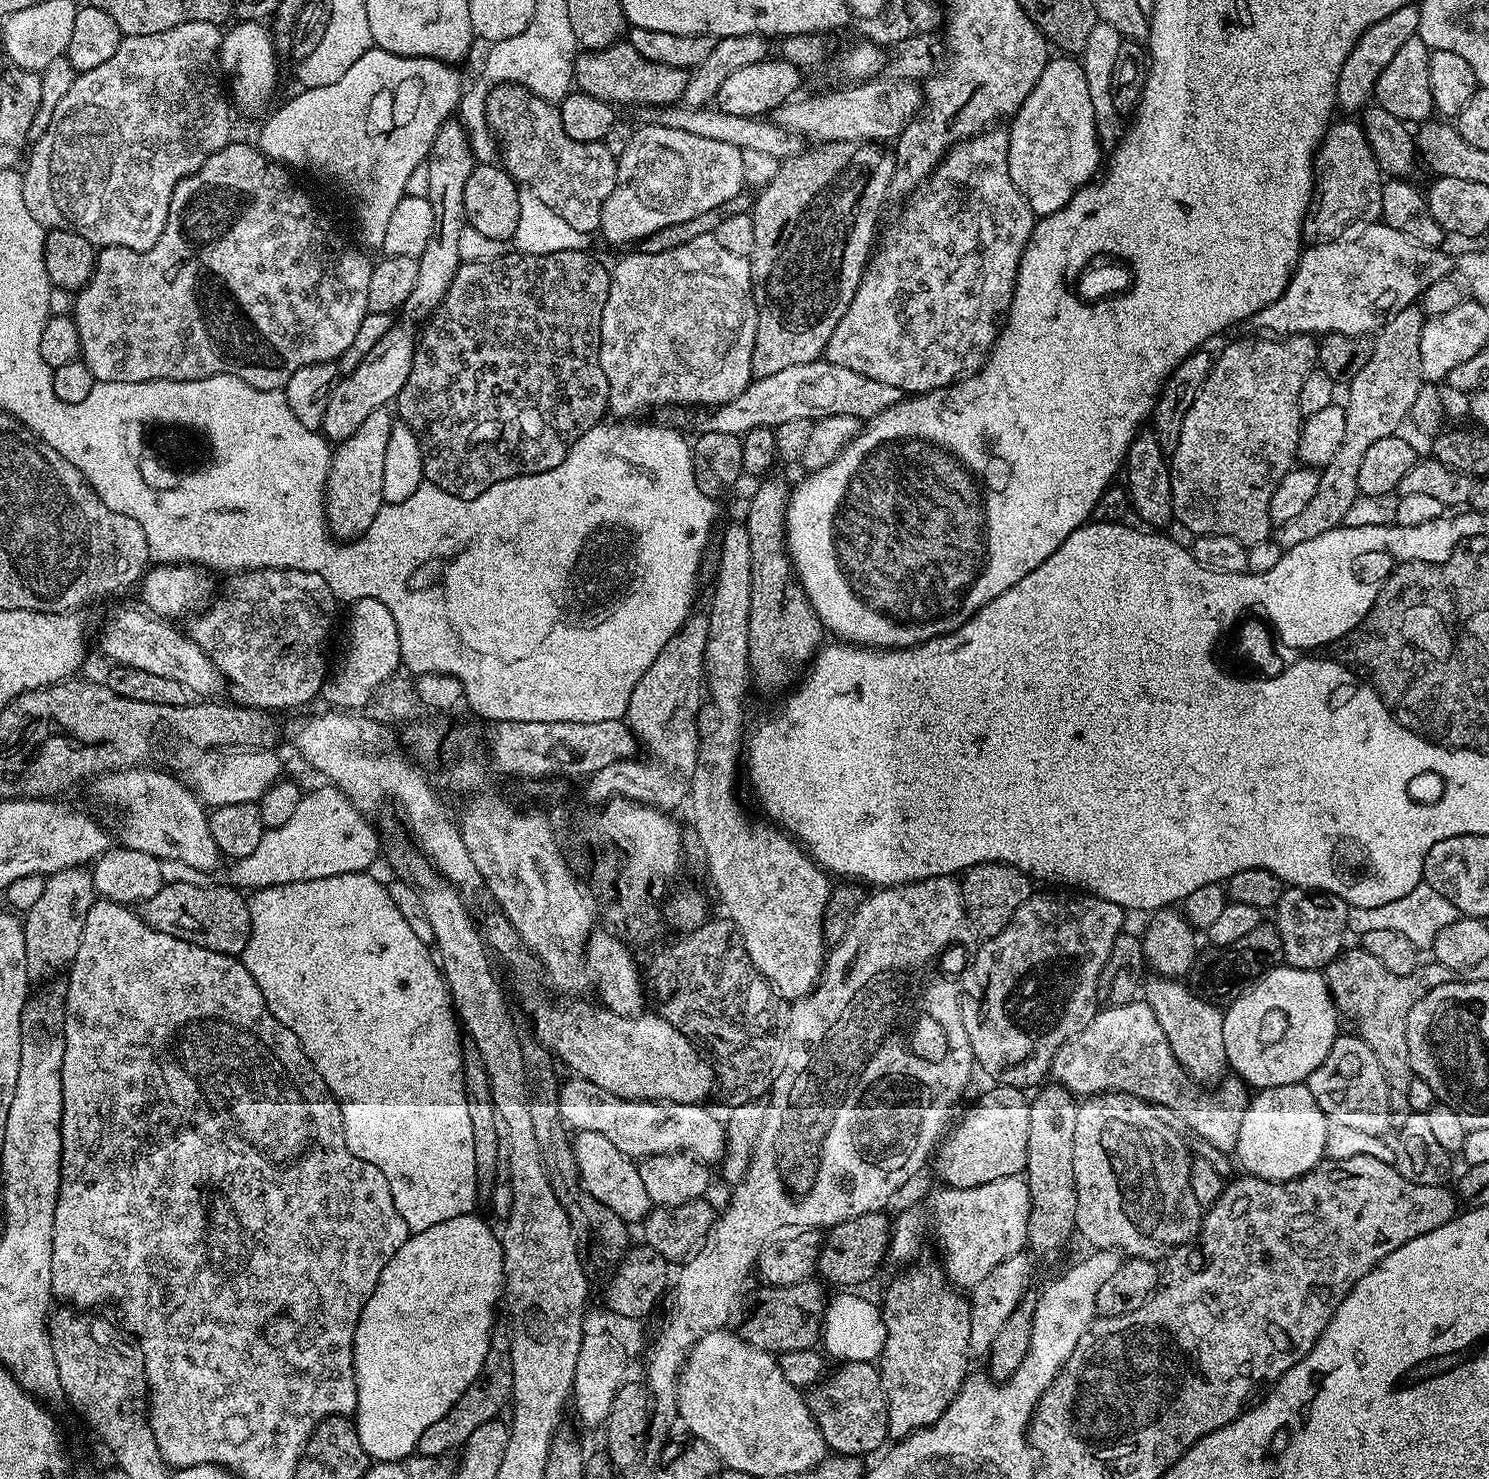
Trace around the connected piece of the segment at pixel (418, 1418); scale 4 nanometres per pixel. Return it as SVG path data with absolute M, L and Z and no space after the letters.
M469 1214L469 1215L466 1215L466 1216L459 1216L459 1217L458 1217L458 1218L450 1218L450 1219L449 1219L449 1220L447 1220L447 1221L446 1221L446 1222L438 1222L438 1226L430 1226L430 1230L422 1230L422 1231L421 1231L421 1232L414 1232L414 1233L411 1233L411 1235L409 1235L409 1237L408 1237L408 1241L407 1241L407 1242L406 1242L406 1243L405 1243L405 1244L403 1244L403 1245L402 1245L402 1247L401 1247L401 1248L400 1248L400 1249L398 1249L398 1250L397 1250L397 1252L396 1252L396 1253L395 1253L395 1254L394 1254L394 1258L390 1258L390 1262L386 1262L386 1270L382 1270L382 1274L381 1274L381 1275L380 1275L380 1277L379 1277L379 1278L378 1278L378 1286L374 1286L374 1294L370 1294L370 1298L369 1298L369 1299L368 1299L368 1301L367 1301L367 1302L366 1302L366 1306L362 1306L362 1314L361 1314L361 1315L360 1315L360 1317L359 1317L359 1318L358 1318L358 1326L357 1326L357 1327L356 1327L356 1329L355 1329L355 1330L354 1330L354 1342L353 1342L353 1343L352 1343L352 1362L353 1362L353 1364L354 1364L354 1374L355 1374L355 1375L356 1375L356 1411L355 1411L355 1413L354 1413L354 1423L355 1423L355 1425L356 1425L356 1429L357 1429L357 1430L358 1430L358 1438L359 1438L359 1439L360 1439L360 1441L361 1441L361 1442L362 1442L362 1450L366 1450L366 1454L367 1454L367 1455L368 1455L368 1456L369 1456L369 1458L371 1458L371 1459L372 1459L372 1460L373 1460L373 1461L376 1461L376 1462L379 1462L379 1461L382 1461L382 1460L404 1460L404 1459L405 1459L405 1458L407 1458L407 1457L408 1457L408 1456L410 1456L410 1455L413 1455L413 1453L415 1453L415 1452L416 1452L416 1447L417 1447L417 1446L418 1446L418 1438L422 1438L422 1434L423 1434L423 1432L424 1432L424 1431L426 1431L426 1430L427 1430L427 1429L428 1429L428 1428L429 1428L429 1426L434 1426L434 1422L438 1422L438 1418L442 1418L442 1417L443 1417L443 1416L444 1416L444 1415L446 1415L446 1413L448 1413L448 1411L450 1411L450 1410L451 1410L451 1409L452 1409L452 1408L453 1408L453 1406L454 1406L454 1405L455 1405L455 1404L456 1404L456 1403L458 1403L458 1401L459 1401L459 1400L460 1400L460 1399L461 1399L461 1398L462 1398L462 1394L463 1394L463 1393L464 1393L464 1392L465 1392L465 1390L467 1390L467 1389L468 1389L468 1387L470 1387L470 1386L471 1386L471 1385L472 1385L472 1384L473 1384L473 1382L475 1382L475 1380L477 1380L477 1379L478 1379L478 1377L479 1377L479 1376L480 1376L480 1371L481 1371L481 1370L482 1370L482 1366L483 1366L483 1365L484 1365L484 1363L485 1363L485 1362L486 1362L486 1354L487 1354L487 1353L488 1353L488 1347L490 1347L490 1345L491 1345L491 1344L492 1344L492 1337L493 1337L493 1335L494 1335L494 1329L492 1329L492 1319L494 1319L494 1318L495 1318L495 1316L496 1316L496 1308L497 1308L497 1312L498 1312L498 1305L499 1305L499 1304L500 1304L500 1303L501 1303L501 1300L502 1300L502 1297L503 1297L503 1294L504 1294L504 1246L503 1246L503 1243L502 1243L502 1240L501 1240L501 1237L500 1237L500 1236L499 1236L499 1235L497 1235L497 1233L496 1233L496 1236L495 1236L495 1234L494 1234L494 1233L492 1233L492 1228L491 1228L491 1226L490 1226L490 1225L488 1225L488 1224L487 1224L487 1222L486 1222L486 1221L484 1221L484 1220L479 1220L479 1218L478 1218L478 1217L476 1217L476 1214Z

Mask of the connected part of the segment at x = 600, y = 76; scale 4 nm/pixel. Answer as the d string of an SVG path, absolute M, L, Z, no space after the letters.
M617 42L608 48L581 51L572 63L572 75L575 87L579 91L599 100L606 100L613 106L621 106L620 104L669 106L683 97L690 72L689 69L678 66L650 62L650 58L642 58L642 54L634 50L634 46L627 42Z

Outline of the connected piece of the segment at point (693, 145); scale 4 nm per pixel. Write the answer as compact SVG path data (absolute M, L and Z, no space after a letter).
M648 122L645 128L635 129L625 153L617 159L614 190L602 206L598 232L612 244L636 244L663 227L721 205L744 187L741 149Z

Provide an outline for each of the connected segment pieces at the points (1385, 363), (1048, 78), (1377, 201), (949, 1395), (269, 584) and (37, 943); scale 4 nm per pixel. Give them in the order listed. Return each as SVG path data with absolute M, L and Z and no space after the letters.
M1409 306L1389 316L1384 327L1375 333L1370 362L1366 362L1346 385L1348 400L1343 401L1346 438L1342 438L1342 446L1338 446L1334 458L1330 458L1325 468L1319 469L1318 494L1314 494L1314 499L1295 518L1275 529L1274 539L1281 549L1291 550L1298 542L1310 542L1310 538L1318 538L1318 534L1326 534L1326 530L1344 524L1346 512L1360 496L1358 469L1362 466L1362 457L1378 438L1395 436L1401 431L1422 387L1420 339L1425 319L1419 307Z
M1071 55L1057 57L1049 59L1042 78L1034 82L1034 90L1011 117L1008 128L1010 178L1037 217L1062 210L1076 191L1097 175L1102 164L1084 67Z
M1344 118L1344 121L1333 123L1324 135L1324 141L1316 152L1314 161L1314 199L1311 209L1304 215L1304 235L1302 237L1305 245L1325 244L1353 226L1361 224L1375 224L1381 219L1382 190L1384 180L1378 162L1374 158L1374 150L1366 138L1363 127L1356 124L1352 118Z
M924 1260L921 1264L912 1262L901 1276L892 1280L892 1285L884 1292L882 1315L886 1326L884 1351L878 1357L880 1381L884 1397L888 1403L888 1435L893 1441L904 1439L923 1428L929 1428L950 1406L950 1402L960 1392L969 1375L970 1353L970 1303L964 1300L955 1287L946 1285L944 1269L939 1263Z
M262 568L259 570L240 570L237 571L233 576L236 577L234 577L233 580L229 582L228 589L226 589L224 592L224 597L222 597L221 600L220 597L213 599L207 611L205 611L203 615L201 615L199 618L196 618L201 618L201 620L196 620L193 622L192 630L190 630L190 637L193 642L198 645L198 647L203 648L204 651L208 653L208 657L216 663L216 668L219 670L221 677L223 677L223 679L227 681L227 683L228 680L230 683L232 683L232 692L234 695L236 695L233 697L235 697L235 699L239 701L239 703L247 707L263 708L265 710L277 710L276 708L300 708L303 706L303 704L310 703L312 699L317 699L317 697L320 696L321 686L323 686L324 681L327 680L330 675L330 664L328 668L328 656L326 653L324 653L324 651L326 651L328 648L328 635L330 635L332 632L332 615L335 614L336 607L338 607L338 601L336 597L333 596L332 591L330 590L330 586L326 586L326 582L322 582L322 578L318 574L310 574L309 572L304 572L301 568L299 568L298 570L290 570L289 568Z
M87 867L63 868L47 877L44 889L23 917L26 934L26 966L29 977L44 976L51 968L67 969L78 954L82 926L92 903L98 899L92 873Z

